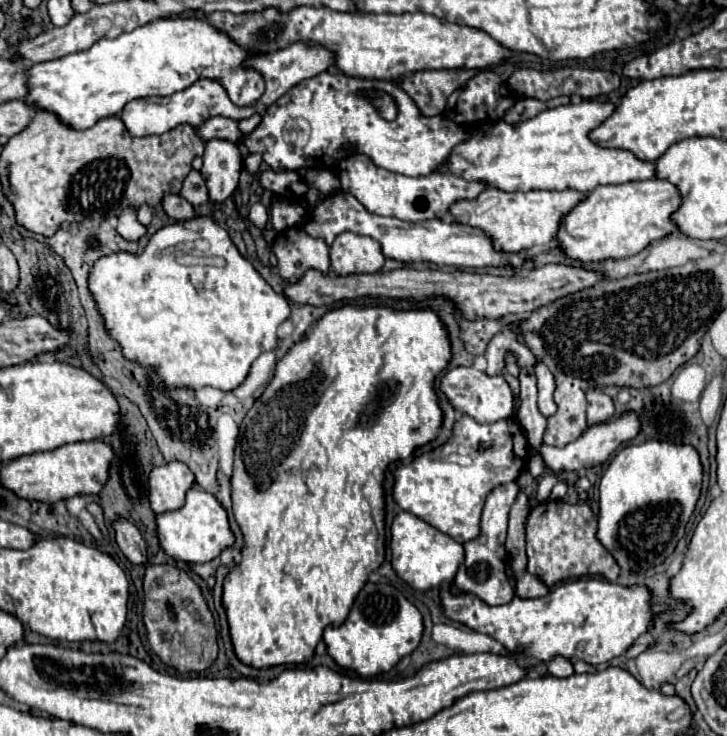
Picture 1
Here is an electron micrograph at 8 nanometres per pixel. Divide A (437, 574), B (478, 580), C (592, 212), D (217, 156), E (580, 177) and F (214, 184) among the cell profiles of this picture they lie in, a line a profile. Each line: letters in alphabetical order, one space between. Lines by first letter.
A
B
C
D F
E

